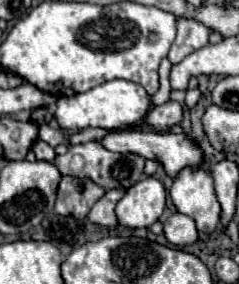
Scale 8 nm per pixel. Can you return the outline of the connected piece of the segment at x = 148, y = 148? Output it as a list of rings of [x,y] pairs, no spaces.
[[[142,130],[142,132],[110,132],[100,140],[100,144],[110,152],[120,152],[120,154],[132,152],[132,154],[138,154],[142,158],[154,158],[164,166],[166,174],[170,174],[170,176],[176,176],[184,166],[196,168],[200,164],[200,160],[204,158],[200,146],[194,144],[190,136],[172,134],[172,132],[164,132],[164,134],[148,132],[148,130]]]

